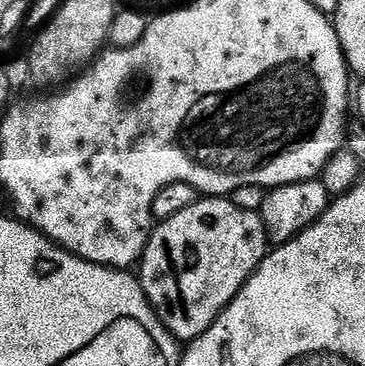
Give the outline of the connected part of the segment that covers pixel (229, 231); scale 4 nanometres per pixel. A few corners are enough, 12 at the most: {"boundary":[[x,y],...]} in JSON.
{"boundary":[[202,196],[150,232],[141,289],[203,335],[271,248],[256,208]]}

